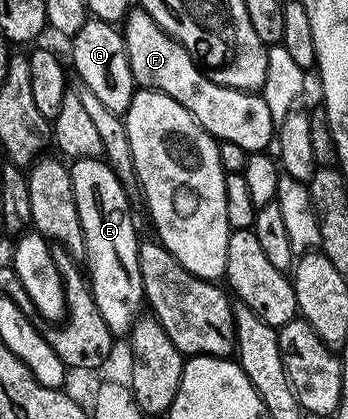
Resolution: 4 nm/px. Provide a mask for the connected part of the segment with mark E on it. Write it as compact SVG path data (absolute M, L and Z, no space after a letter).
M75 158L69 163L69 168L76 212L80 212L80 224L84 228L84 270L88 275L89 295L112 334L129 335L131 326L143 313L144 295L138 259L140 235L130 215L127 187L102 158Z

